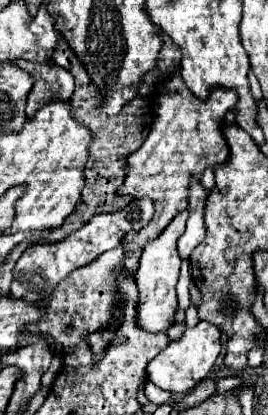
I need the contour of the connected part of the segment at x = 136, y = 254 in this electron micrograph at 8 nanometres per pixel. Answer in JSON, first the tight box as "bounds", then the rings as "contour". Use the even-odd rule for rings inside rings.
{"bounds":[119,71,237,273],"contour":[[[173,71],[167,81],[167,95],[159,97],[157,115],[151,127],[151,133],[147,135],[145,143],[127,159],[127,177],[125,183],[119,187],[119,195],[131,195],[131,197],[151,197],[155,205],[155,215],[147,227],[143,227],[137,237],[123,239],[123,245],[127,245],[127,261],[125,269],[135,273],[139,267],[141,249],[147,241],[155,239],[167,223],[187,207],[187,187],[189,187],[189,175],[201,177],[203,169],[209,165],[225,163],[229,157],[229,145],[223,139],[223,127],[219,123],[223,121],[223,115],[233,109],[237,103],[237,93],[229,89],[215,87],[211,95],[205,101],[199,101],[193,97],[193,93],[185,87],[183,79],[177,71]],[[219,135],[219,137],[211,137]]]}

